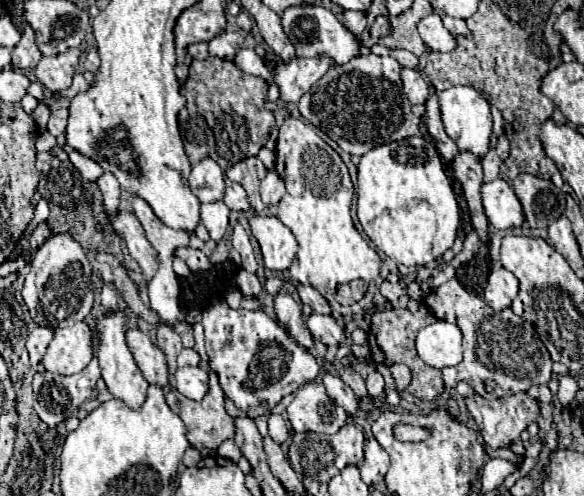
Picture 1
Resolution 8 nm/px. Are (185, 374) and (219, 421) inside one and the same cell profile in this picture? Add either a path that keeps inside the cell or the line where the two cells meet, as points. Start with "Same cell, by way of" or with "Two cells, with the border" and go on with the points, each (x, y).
Two cells, with the border (172, 386), (181, 395), (193, 401), (202, 401), (209, 390), (209, 372)

